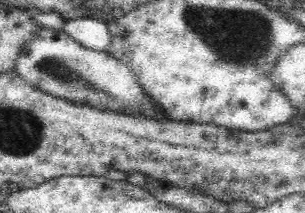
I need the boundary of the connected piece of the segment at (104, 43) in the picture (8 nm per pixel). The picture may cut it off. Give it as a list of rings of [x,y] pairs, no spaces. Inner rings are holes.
[[[94,18],[68,20],[62,31],[87,48],[101,52],[108,51],[112,39],[107,23]]]

